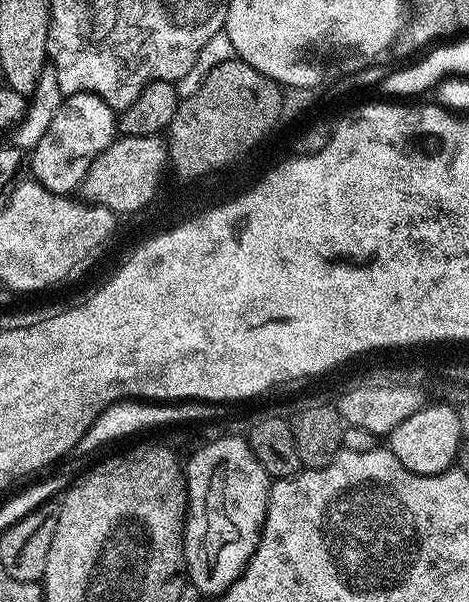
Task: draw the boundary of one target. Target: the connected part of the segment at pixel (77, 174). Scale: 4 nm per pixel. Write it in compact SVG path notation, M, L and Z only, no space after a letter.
M73 93L64 96L59 102L59 109L53 115L53 123L49 123L49 131L37 139L35 148L29 153L30 176L49 191L71 195L80 188L93 159L105 152L117 140L117 113L110 109L96 93Z

